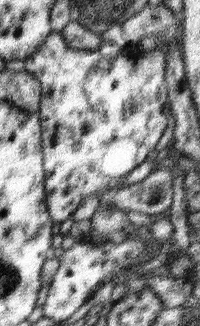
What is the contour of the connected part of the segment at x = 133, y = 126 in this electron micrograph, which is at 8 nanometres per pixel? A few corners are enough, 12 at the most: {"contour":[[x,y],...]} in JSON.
{"contour":[[53,31],[41,80],[53,221],[155,149],[166,51],[105,58]]}

